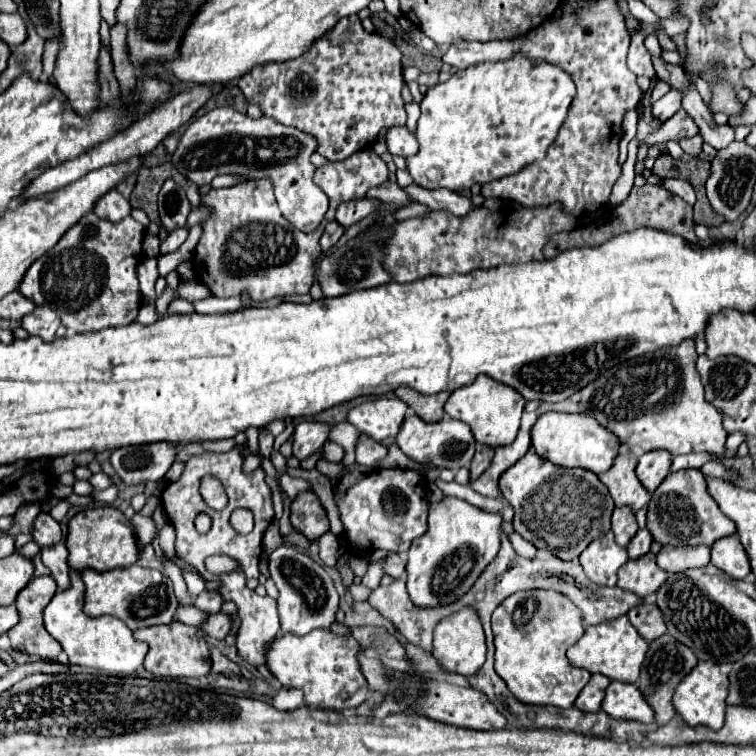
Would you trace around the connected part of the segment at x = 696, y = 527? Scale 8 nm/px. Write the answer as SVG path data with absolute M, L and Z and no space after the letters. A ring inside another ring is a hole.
M682 469L670 473L664 483L652 493L648 503L648 531L654 541L662 545L706 545L712 547L714 541L728 537L728 533L736 533L736 523L728 519L714 503L712 495L708 495L706 479L698 469Z

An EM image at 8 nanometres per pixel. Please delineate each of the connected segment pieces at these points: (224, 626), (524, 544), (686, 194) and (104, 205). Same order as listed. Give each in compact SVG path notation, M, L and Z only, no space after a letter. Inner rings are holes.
M214 613L208 621L208 625L202 625L201 629L207 636L223 640L232 629L232 617L226 613Z
M512 531L510 535L508 535L508 539L510 539L510 543L512 543L512 547L522 555L522 557L528 557L528 559L532 559L534 555L536 555L536 547L532 547L532 543L528 543L528 541L524 541L516 531Z
M664 179L660 185L664 185L666 191L682 197L686 203L694 205L696 195L694 195L694 189L692 189L692 185L688 181L682 181L682 179Z
M112 189L112 191L108 191L106 195L102 195L102 197L96 201L96 205L94 205L92 211L94 211L100 219L106 219L106 221L116 223L116 221L124 219L126 215L130 215L132 207L130 207L130 203L128 203L116 189Z

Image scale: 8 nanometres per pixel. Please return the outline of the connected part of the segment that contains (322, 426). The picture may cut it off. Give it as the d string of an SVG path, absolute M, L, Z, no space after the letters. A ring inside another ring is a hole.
M302 421L294 429L294 445L292 445L292 455L298 461L304 461L312 453L316 453L326 437L328 437L330 427L326 423L312 423L312 421Z

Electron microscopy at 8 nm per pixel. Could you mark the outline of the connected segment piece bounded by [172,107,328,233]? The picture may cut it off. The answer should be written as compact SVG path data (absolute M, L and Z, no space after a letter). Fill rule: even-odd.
M218 107L188 125L188 129L184 131L184 135L178 141L176 151L172 153L172 165L194 185L206 185L216 175L242 175L250 181L252 179L272 179L274 195L276 195L276 201L280 205L282 215L294 227L308 233L320 225L320 221L324 219L324 215L328 211L328 197L312 181L316 167L310 163L310 155L314 153L314 149L316 149L316 139L312 135L306 135L306 133L294 129L294 127L280 125L268 117L252 119L248 115L234 111L232 107Z

